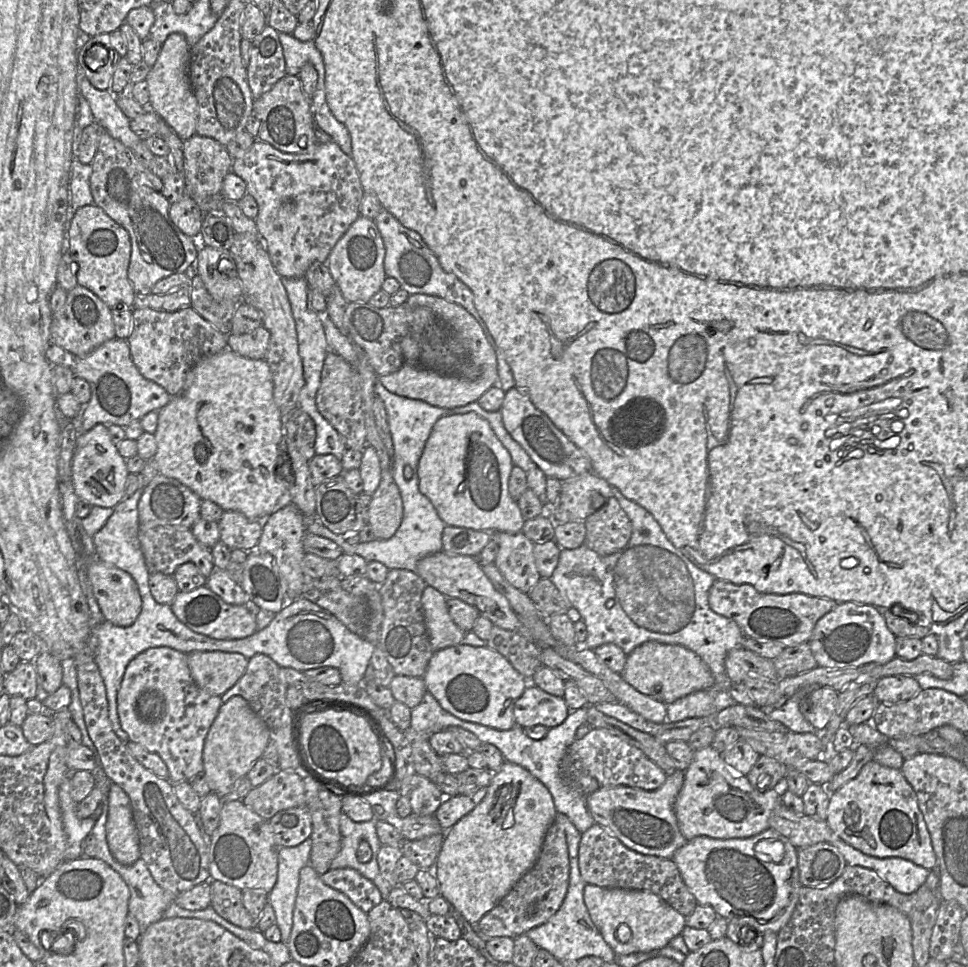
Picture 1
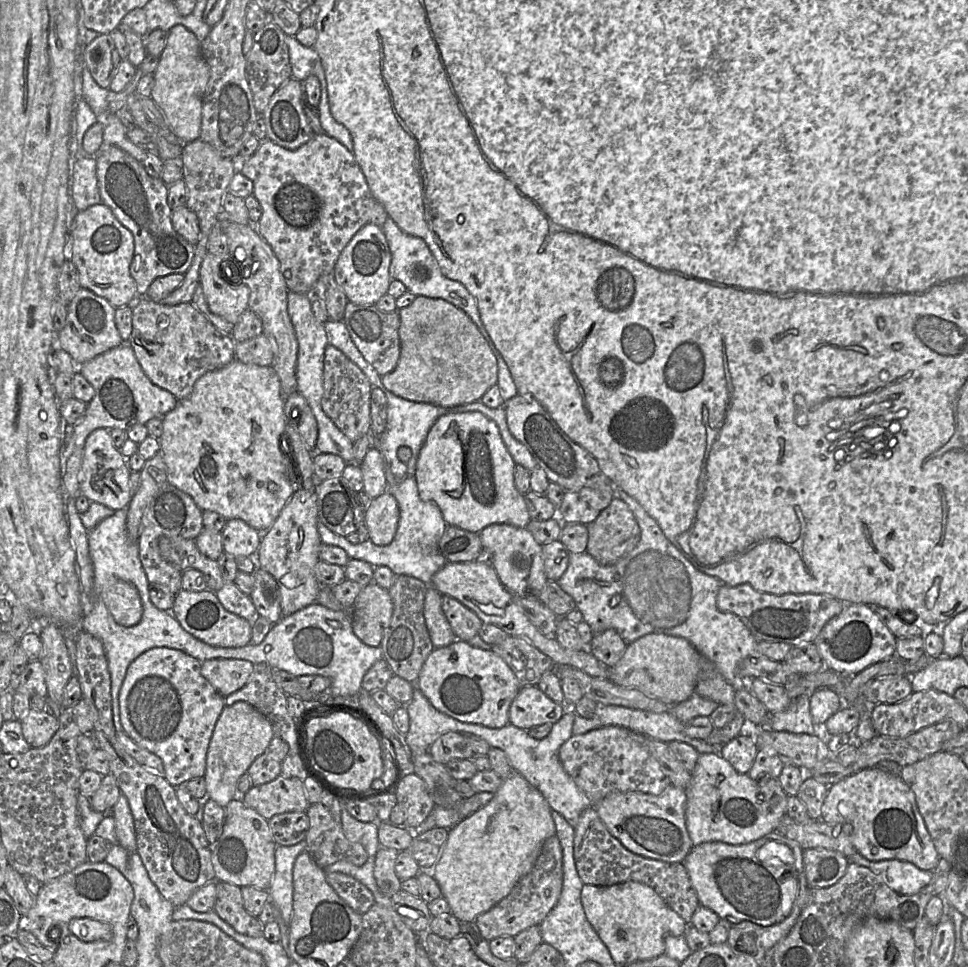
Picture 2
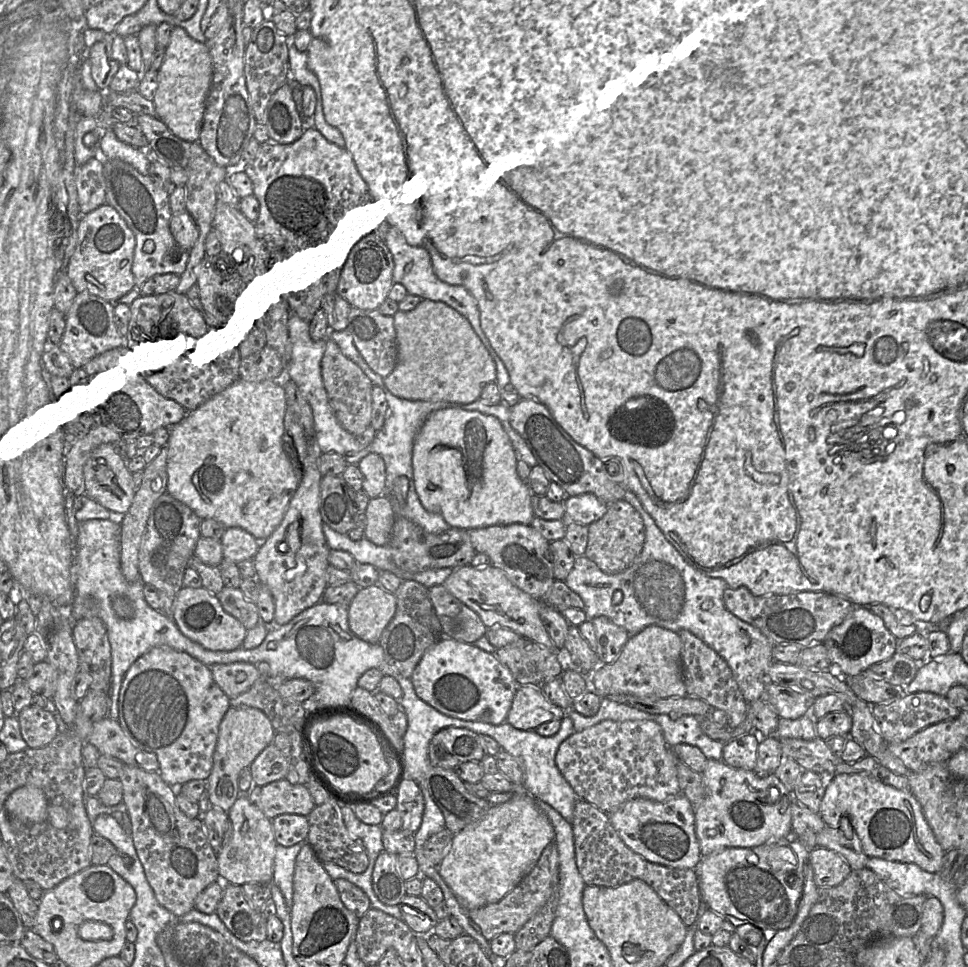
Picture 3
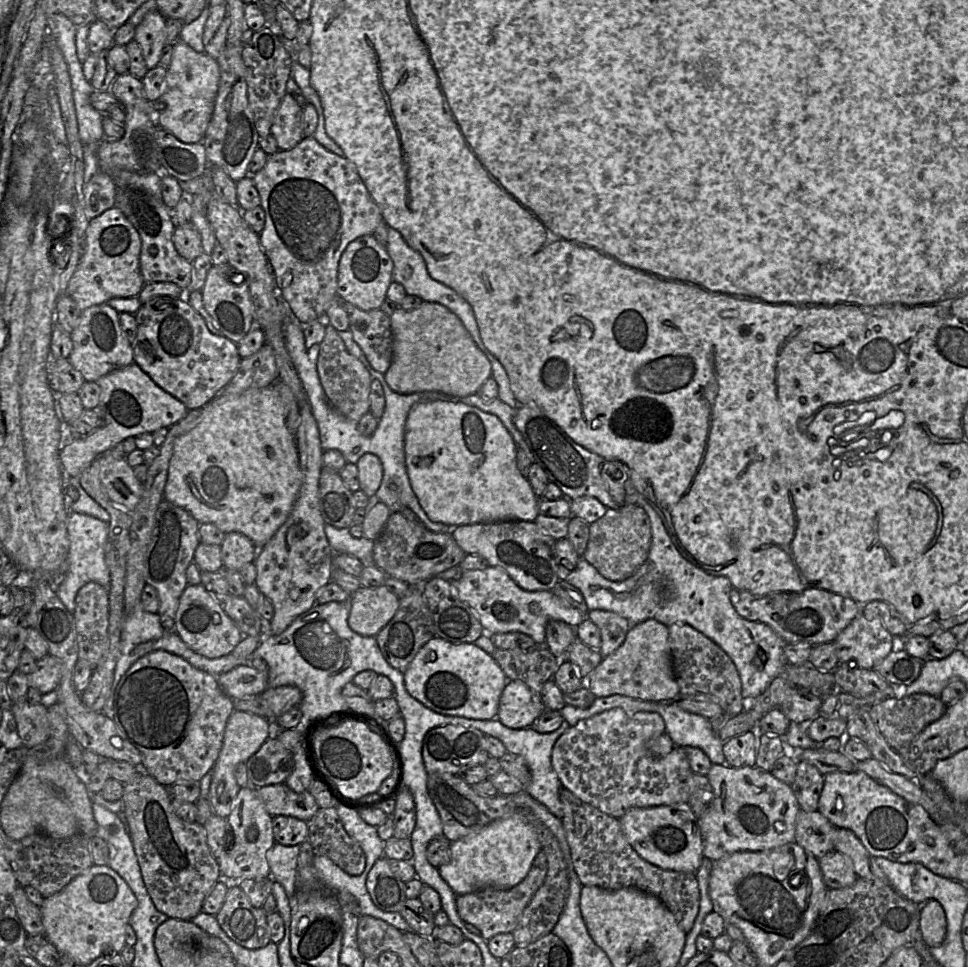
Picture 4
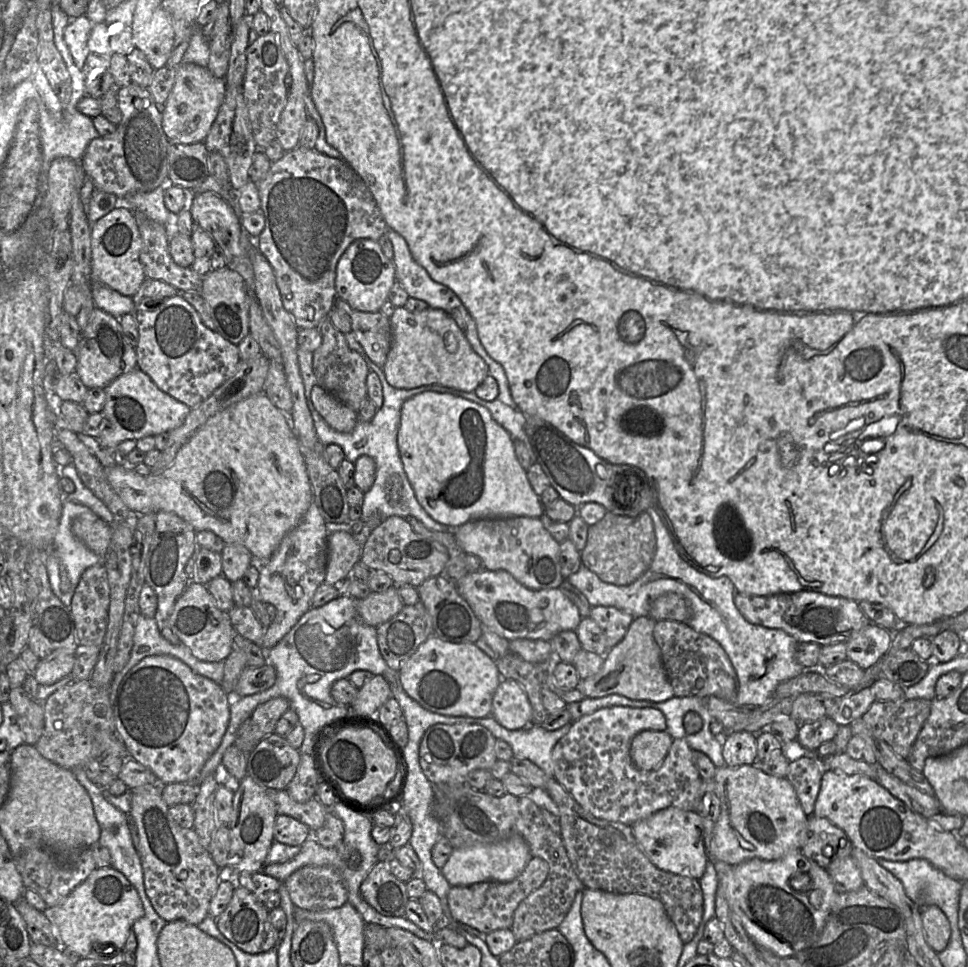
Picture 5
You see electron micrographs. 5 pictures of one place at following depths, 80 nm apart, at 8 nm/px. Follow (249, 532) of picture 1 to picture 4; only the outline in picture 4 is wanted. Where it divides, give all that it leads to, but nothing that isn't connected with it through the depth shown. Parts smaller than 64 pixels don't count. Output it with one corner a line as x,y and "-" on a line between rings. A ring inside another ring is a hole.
240,532
226,534
221,545
223,569
240,571
244,565
254,562
258,550
246,535

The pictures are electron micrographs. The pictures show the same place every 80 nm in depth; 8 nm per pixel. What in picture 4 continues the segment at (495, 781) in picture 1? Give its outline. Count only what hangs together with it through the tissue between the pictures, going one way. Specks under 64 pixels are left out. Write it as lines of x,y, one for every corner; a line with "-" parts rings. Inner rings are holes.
501,818
475,835
451,842
449,861
438,868
440,876
456,895
485,888
508,890
527,876
541,845
533,826
524,818

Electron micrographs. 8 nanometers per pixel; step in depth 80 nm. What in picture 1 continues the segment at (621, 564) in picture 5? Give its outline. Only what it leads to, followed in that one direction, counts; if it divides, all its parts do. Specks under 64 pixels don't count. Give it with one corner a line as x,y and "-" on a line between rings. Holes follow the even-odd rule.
615,497
585,520
584,544
600,556
608,556
623,549
632,535
631,521

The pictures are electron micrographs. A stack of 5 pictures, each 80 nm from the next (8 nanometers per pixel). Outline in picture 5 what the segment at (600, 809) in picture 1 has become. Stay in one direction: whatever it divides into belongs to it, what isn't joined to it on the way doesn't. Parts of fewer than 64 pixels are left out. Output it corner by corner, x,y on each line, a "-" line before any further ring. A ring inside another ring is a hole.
668,807
638,820
631,828
640,849
657,868
695,879
703,876
709,858
704,845
703,821
698,813

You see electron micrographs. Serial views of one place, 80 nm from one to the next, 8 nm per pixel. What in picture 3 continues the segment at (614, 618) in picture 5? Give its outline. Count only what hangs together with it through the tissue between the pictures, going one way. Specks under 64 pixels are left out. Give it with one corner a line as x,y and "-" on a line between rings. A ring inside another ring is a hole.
605,616
592,619
596,632
595,653
600,664
609,664
615,661
629,639
629,633

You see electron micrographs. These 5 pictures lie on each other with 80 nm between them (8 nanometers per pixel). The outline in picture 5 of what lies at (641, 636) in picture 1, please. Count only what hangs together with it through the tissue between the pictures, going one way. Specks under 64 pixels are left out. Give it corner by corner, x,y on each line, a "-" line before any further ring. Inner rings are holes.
658,507
646,510
652,517
656,552
650,567
633,583
618,586
602,581
584,565
567,578
579,589
592,607
612,606
631,614
634,618
649,616
652,602
666,593
677,593
689,603
692,617
687,624
700,633
716,640
726,652
735,670
738,689
735,705
759,707
773,697
777,685
804,671
795,658
797,645
792,636
780,629
767,628
748,622
739,612
734,596
736,589
726,576
710,577
689,565
679,554
674,538

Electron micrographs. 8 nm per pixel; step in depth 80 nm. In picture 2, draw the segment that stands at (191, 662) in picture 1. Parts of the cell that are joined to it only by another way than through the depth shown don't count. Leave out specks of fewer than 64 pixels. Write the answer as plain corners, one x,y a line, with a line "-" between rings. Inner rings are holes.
216,658
203,661
201,673
222,696
226,697
246,685
254,666
248,660

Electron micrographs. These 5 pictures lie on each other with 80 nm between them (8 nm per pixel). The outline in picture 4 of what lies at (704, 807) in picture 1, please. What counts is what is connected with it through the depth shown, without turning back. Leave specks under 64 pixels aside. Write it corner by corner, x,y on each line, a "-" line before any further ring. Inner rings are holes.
712,764
706,776
713,787
713,800
698,818
705,858
716,861
734,852
763,851
794,842
796,816
801,808
791,786
756,766
738,768
727,764

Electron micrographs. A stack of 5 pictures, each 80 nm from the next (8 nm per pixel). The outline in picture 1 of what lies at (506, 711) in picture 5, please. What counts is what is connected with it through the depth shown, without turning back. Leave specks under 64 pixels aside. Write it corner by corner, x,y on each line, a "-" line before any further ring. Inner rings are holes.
528,684
515,701
513,714
515,726
527,728
542,725
550,729
567,718
569,708
563,697
551,695
533,684

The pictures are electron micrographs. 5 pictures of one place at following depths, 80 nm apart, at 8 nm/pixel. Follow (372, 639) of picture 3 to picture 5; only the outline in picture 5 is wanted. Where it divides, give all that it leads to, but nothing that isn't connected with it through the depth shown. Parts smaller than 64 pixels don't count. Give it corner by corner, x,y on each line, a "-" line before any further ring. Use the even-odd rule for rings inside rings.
392,586
384,592
371,592
357,600
357,614
363,623
377,628
399,613
403,606
396,586

